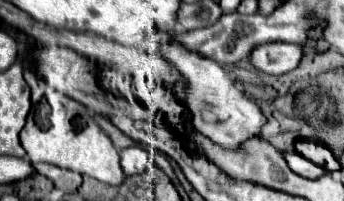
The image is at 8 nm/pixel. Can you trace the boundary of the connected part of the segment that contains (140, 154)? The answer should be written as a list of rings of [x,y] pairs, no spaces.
[[[132,146],[132,148],[126,148],[122,150],[120,154],[120,164],[122,164],[122,170],[126,176],[132,176],[132,174],[142,174],[148,164],[150,164],[150,154],[148,150],[144,148],[138,148],[138,146]]]

